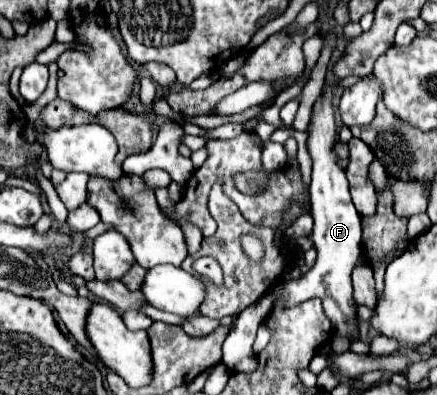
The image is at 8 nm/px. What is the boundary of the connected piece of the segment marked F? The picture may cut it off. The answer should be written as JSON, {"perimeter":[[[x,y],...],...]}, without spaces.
{"perimeter":[[[327,77],[327,83],[313,103],[307,151],[313,161],[311,173],[311,217],[315,221],[311,241],[317,249],[317,261],[301,279],[283,281],[281,291],[273,301],[273,309],[283,303],[283,309],[291,309],[311,297],[323,299],[323,307],[327,317],[333,323],[337,335],[351,339],[351,323],[353,323],[353,287],[351,287],[351,271],[361,253],[361,215],[357,213],[351,195],[349,183],[345,177],[345,169],[339,165],[339,155],[335,151],[337,145],[337,125],[335,125],[335,109],[333,109],[335,83]]]}

